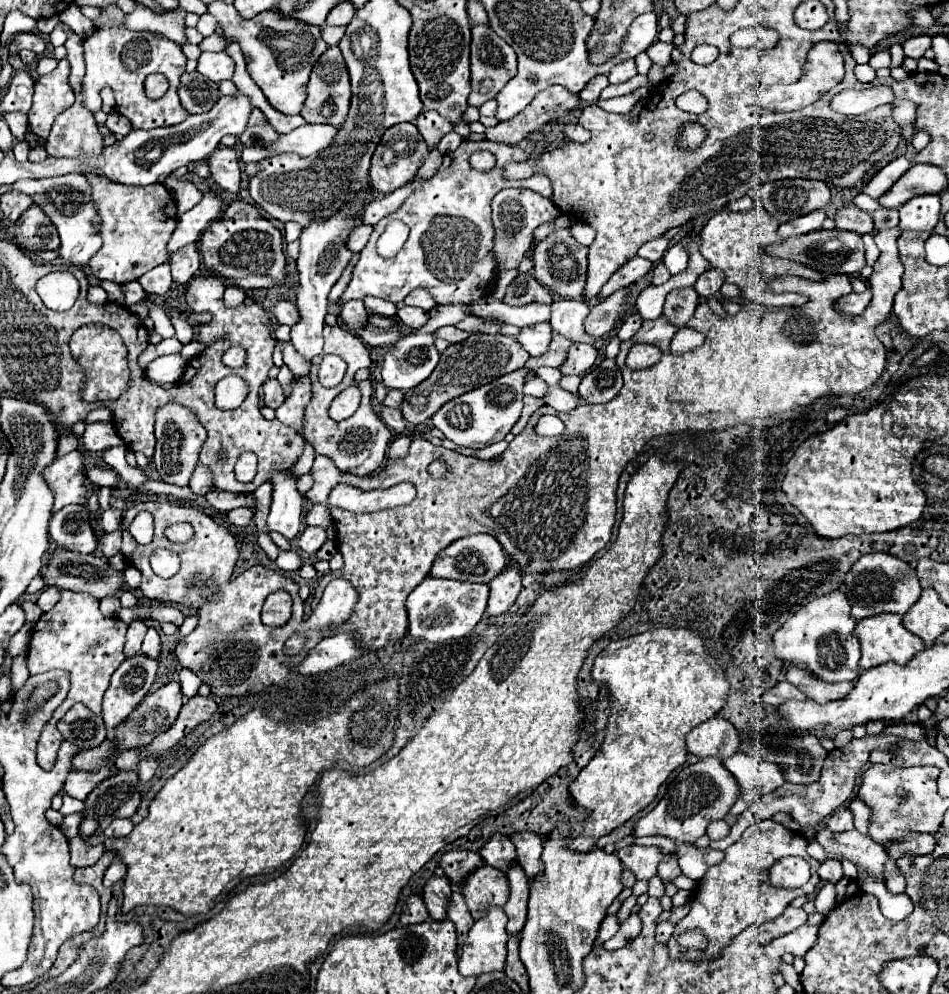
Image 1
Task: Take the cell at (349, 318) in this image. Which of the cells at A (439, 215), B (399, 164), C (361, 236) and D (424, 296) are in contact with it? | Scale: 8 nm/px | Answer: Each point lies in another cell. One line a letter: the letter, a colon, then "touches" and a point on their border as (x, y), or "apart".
A: touches (351, 299)
B: apart
C: apart
D: apart

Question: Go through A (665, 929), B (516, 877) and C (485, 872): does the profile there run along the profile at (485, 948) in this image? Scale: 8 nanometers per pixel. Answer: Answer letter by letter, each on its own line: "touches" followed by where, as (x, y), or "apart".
A: apart
B: touches (506, 920)
C: touches (486, 907)

